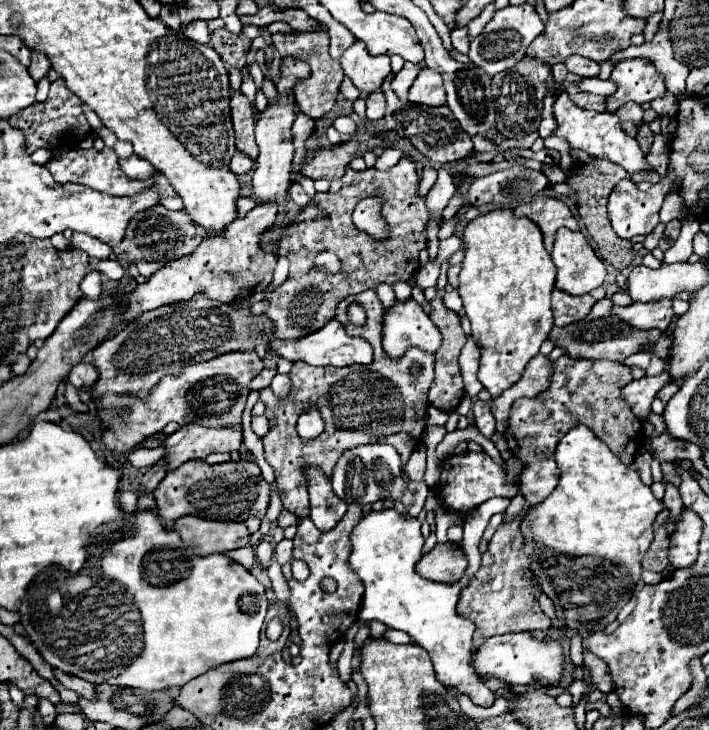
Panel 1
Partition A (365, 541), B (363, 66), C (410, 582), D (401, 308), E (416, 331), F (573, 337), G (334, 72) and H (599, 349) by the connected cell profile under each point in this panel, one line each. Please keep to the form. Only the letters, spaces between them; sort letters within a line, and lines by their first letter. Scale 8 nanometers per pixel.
A C
B
D E
F H
G

